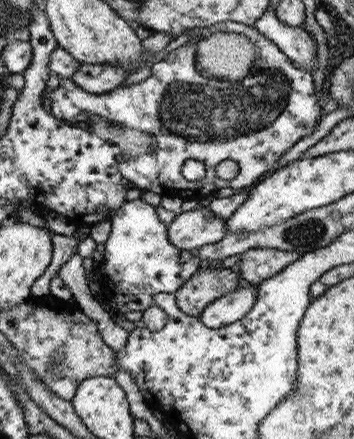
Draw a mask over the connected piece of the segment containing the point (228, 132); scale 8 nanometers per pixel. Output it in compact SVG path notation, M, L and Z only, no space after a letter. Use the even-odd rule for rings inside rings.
M231 23L231 25L235 25L235 31L245 34L245 37L254 43L256 49L257 57L252 73L245 76L242 81L215 80L213 77L207 77L211 74L199 72L196 69L197 43L211 31L208 28L199 28L199 31L186 44L167 53L162 61L148 69L139 83L120 85L107 93L96 95L80 89L71 78L61 79L57 89L45 94L49 113L56 119L68 122L72 122L79 115L79 111L97 113L105 119L123 123L125 127L131 127L155 137L158 145L155 145L152 153L145 153L119 164L119 173L125 179L132 181L132 188L137 190L151 191L161 197L179 197L184 201L201 200L222 188L239 191L245 187L254 187L265 177L265 174L273 171L273 164L279 160L283 152L315 130L320 121L321 107L316 95L315 83L308 71L293 67L292 61L281 52L278 45L257 31L254 26L241 25L241 23ZM187 159L203 161L206 174L202 180L190 182L185 179L182 167ZM225 159L233 159L239 165L238 174L231 180L222 180L216 175L217 165Z

